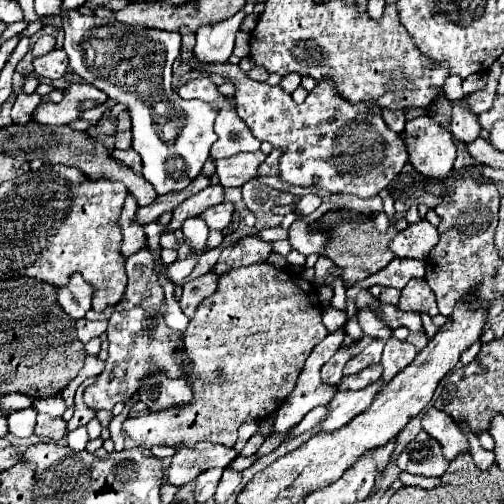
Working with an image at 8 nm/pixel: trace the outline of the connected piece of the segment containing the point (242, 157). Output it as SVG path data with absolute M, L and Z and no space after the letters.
M262 151L238 153L228 159L216 161L216 173L222 187L242 187L248 179L256 177L258 165L266 159Z

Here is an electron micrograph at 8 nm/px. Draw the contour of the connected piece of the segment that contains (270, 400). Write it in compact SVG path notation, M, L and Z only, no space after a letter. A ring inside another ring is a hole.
M270 263L232 269L220 277L216 293L198 305L196 315L190 319L190 325L184 333L184 347L192 365L188 379L194 395L192 401L166 411L128 417L124 421L124 431L136 441L138 447L146 449L154 445L182 449L194 447L200 441L234 447L240 425L268 419L280 409L282 401L296 387L306 357L326 335L328 329L322 323L322 305L318 293L302 275L278 269Z

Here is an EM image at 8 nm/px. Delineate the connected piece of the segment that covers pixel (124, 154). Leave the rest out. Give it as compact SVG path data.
M114 149L114 151L112 151L112 157L114 157L116 161L120 161L120 163L124 163L126 167L134 169L136 175L142 173L142 159L140 159L140 155L138 155L134 149L126 149L126 151Z

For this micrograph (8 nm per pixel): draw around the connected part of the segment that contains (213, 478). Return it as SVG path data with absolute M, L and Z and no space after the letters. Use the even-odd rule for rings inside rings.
M208 469L196 477L196 487L194 487L196 503L206 503L214 495L220 477L222 477L222 469Z

